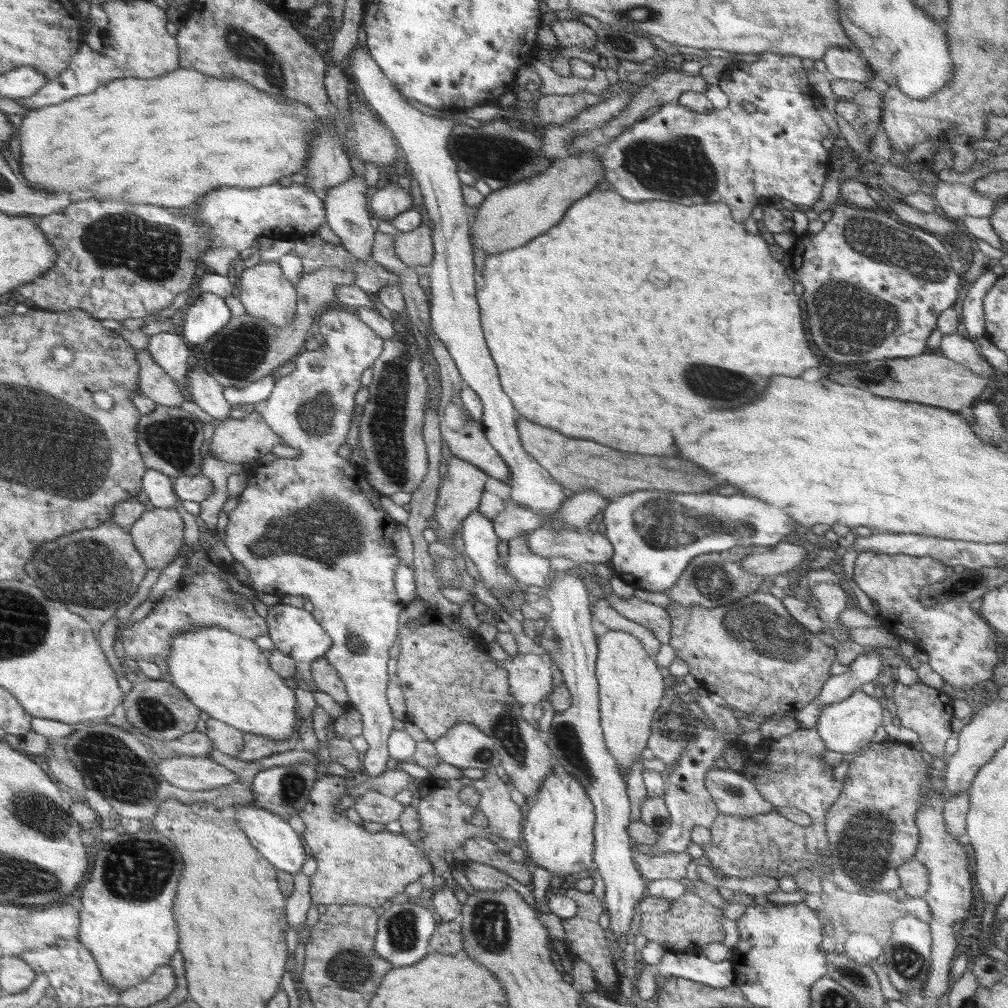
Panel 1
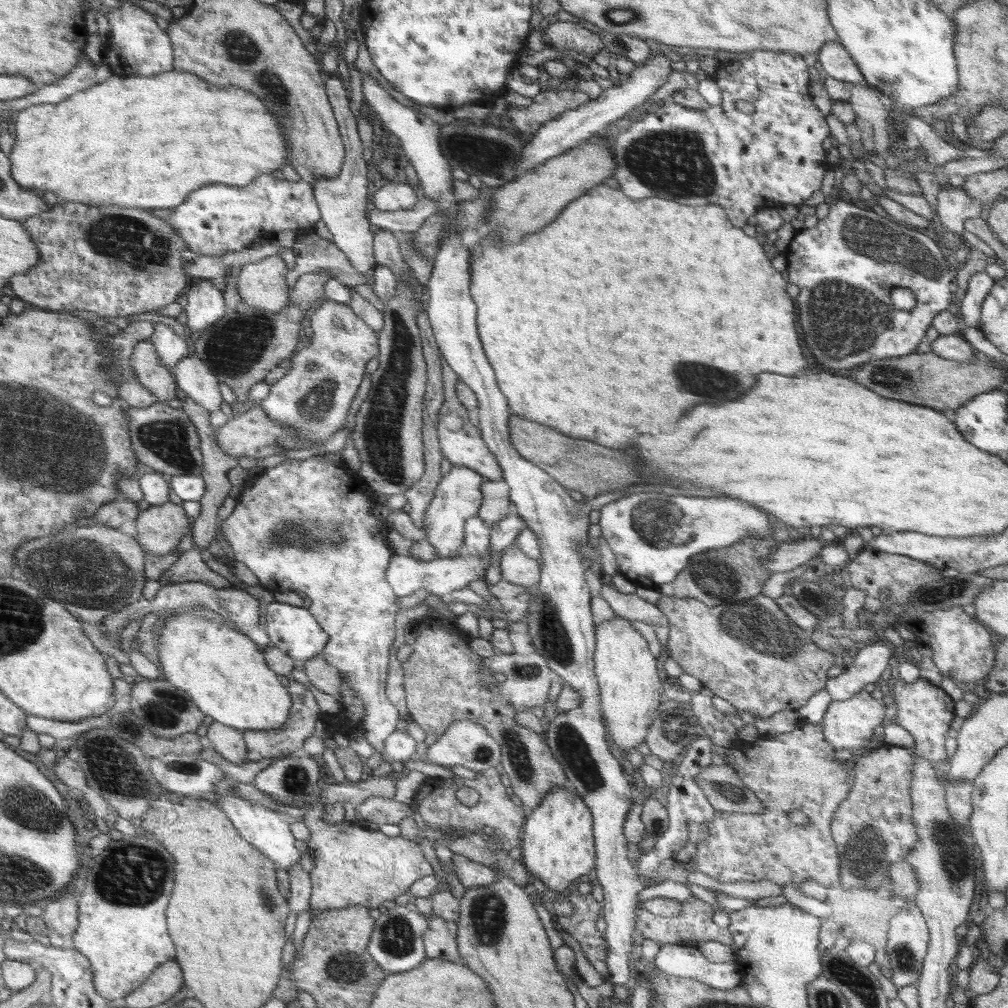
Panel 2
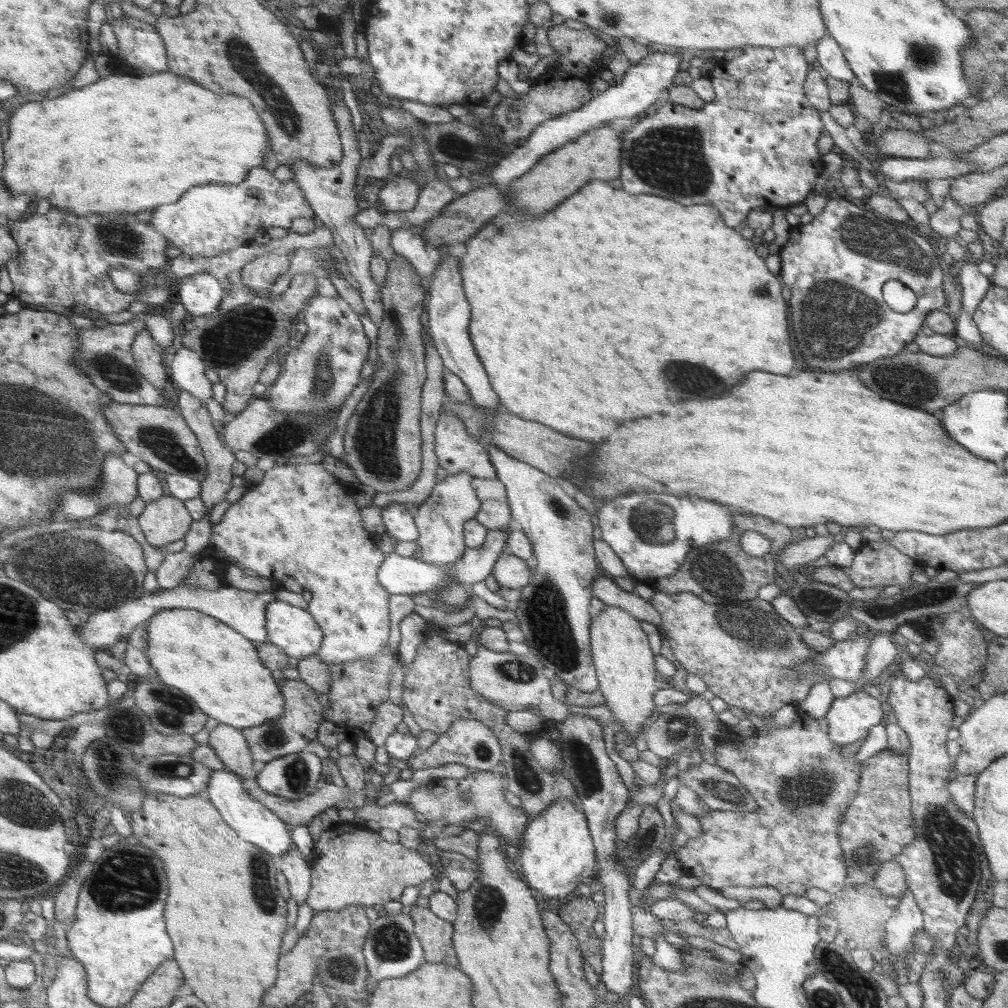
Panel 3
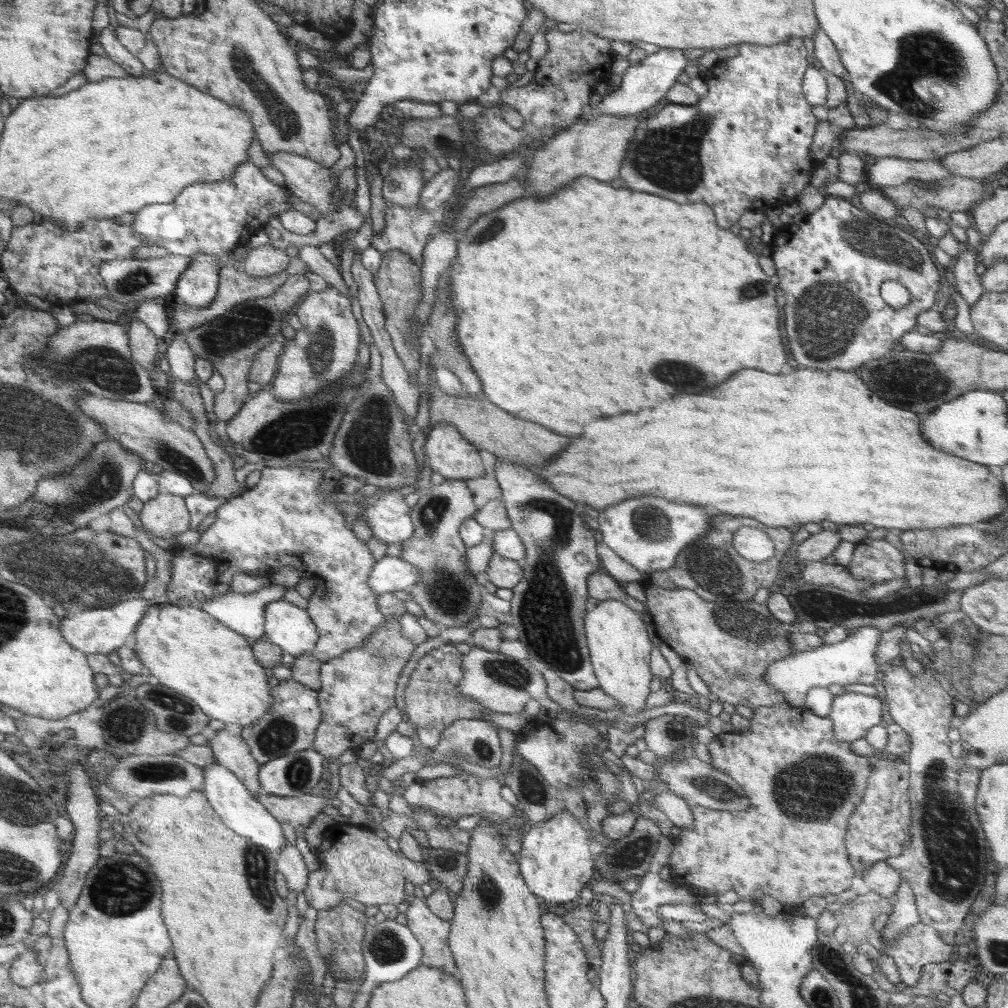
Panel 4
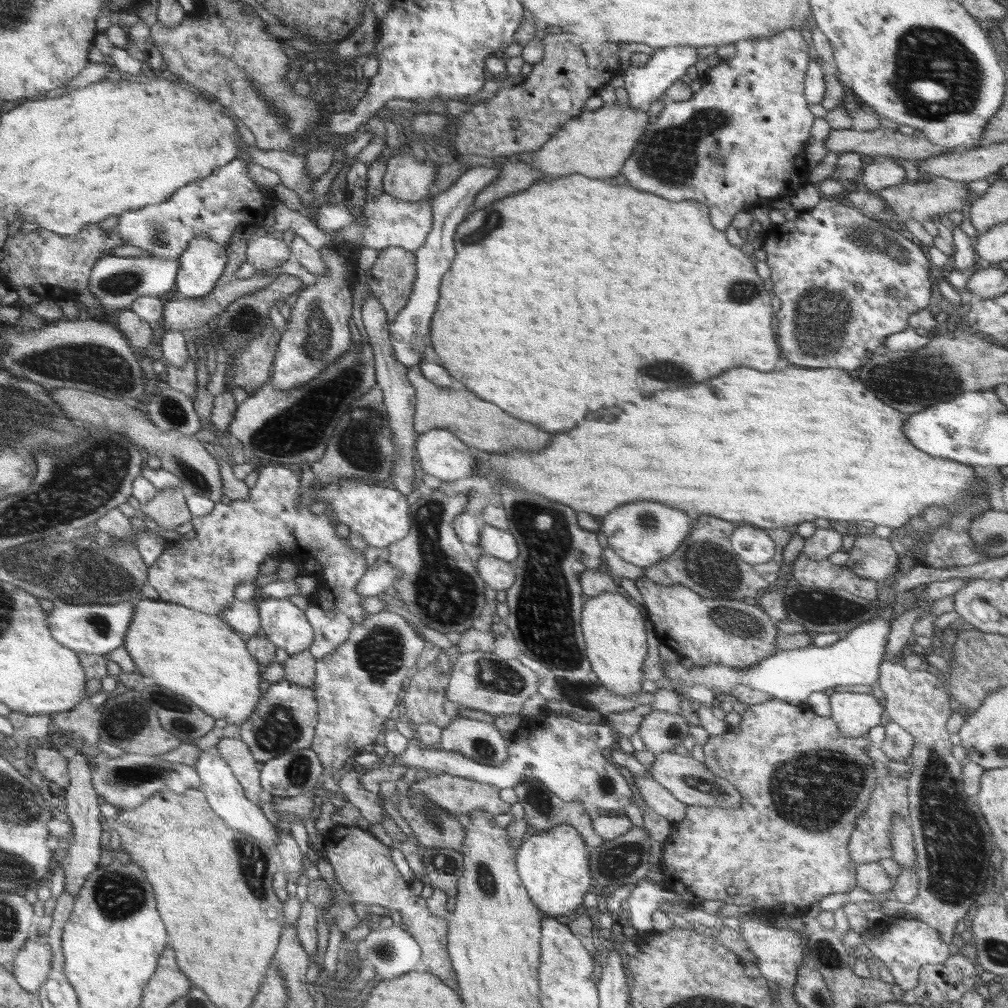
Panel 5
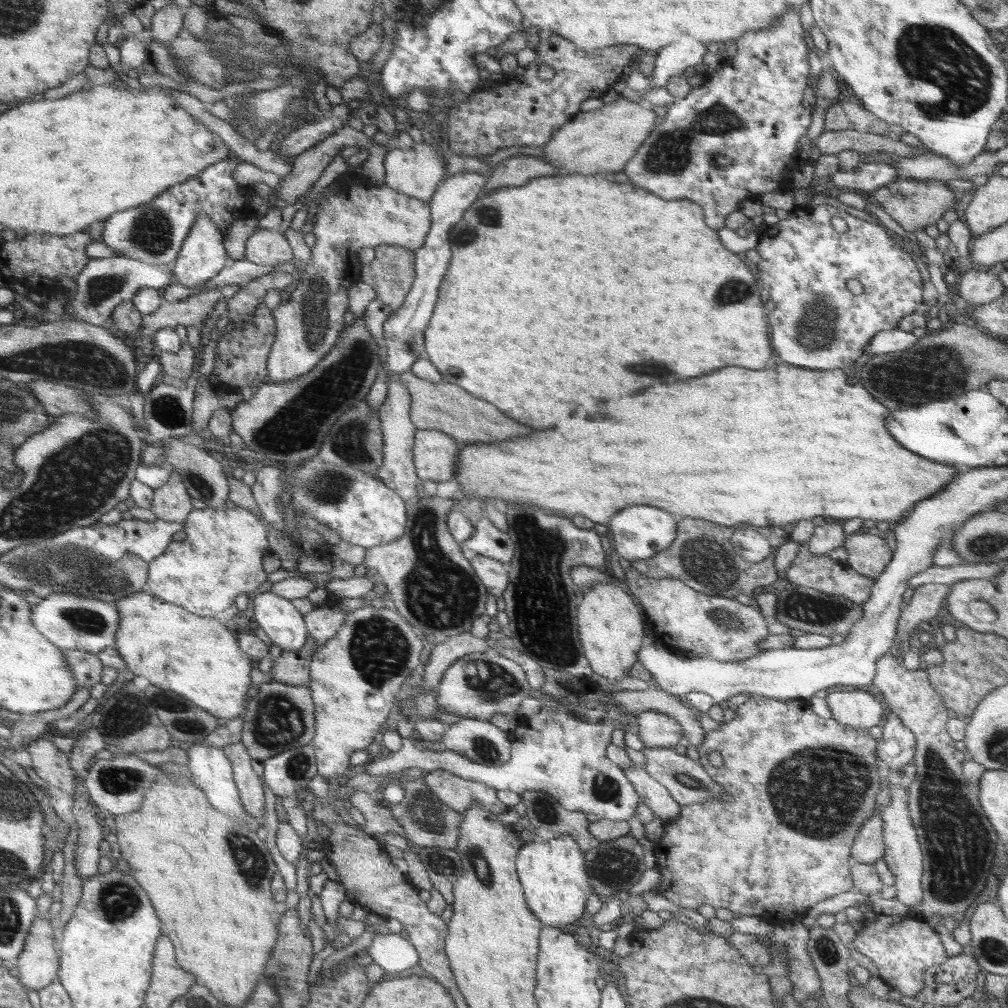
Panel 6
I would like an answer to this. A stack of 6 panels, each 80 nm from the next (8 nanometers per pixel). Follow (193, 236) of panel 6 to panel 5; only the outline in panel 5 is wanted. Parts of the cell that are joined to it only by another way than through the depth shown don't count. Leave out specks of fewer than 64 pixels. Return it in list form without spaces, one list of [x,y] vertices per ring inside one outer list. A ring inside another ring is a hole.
[[[208,237],[193,238],[177,258],[176,288],[182,298],[206,296],[216,286],[228,263],[226,248]]]

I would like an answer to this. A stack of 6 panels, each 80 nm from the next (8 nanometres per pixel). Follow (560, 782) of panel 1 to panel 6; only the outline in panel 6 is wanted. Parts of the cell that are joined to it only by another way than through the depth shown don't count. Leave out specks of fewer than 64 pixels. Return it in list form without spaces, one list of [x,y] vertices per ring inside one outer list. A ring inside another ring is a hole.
[[[568,835],[554,840],[536,838],[521,849],[516,868],[521,885],[525,886],[525,900],[543,926],[566,928],[580,920],[592,890],[588,886],[589,873],[584,870],[584,854],[576,838]]]

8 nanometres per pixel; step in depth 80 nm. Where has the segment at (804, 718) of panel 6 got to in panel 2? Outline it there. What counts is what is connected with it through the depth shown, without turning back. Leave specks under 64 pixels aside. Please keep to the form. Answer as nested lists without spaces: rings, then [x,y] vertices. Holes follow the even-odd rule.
[[[801,720],[792,732],[774,736],[760,736],[760,738],[756,739],[752,744],[746,744],[746,748],[744,748],[744,744],[734,744],[734,746],[727,748],[726,754],[722,758],[725,764],[732,767],[737,775],[741,777],[741,780],[744,781],[745,785],[752,792],[756,793],[757,797],[762,801],[762,804],[764,804],[765,809],[758,814],[746,812],[718,812],[713,821],[706,823],[710,836],[708,836],[706,840],[702,840],[702,842],[696,844],[696,854],[694,854],[692,860],[690,860],[690,862],[694,862],[694,866],[696,867],[695,870],[702,872],[702,874],[706,874],[706,876],[710,876],[710,878],[714,878],[714,880],[720,883],[757,882],[762,880],[762,878],[765,878],[766,880],[774,882],[774,884],[777,884],[779,887],[791,884],[796,888],[799,888],[804,881],[814,880],[823,887],[829,889],[832,887],[838,888],[841,880],[840,860],[838,858],[836,841],[833,840],[833,834],[830,834],[830,832],[832,832],[830,824],[833,823],[833,816],[836,814],[840,802],[848,798],[848,792],[852,790],[855,780],[854,771],[852,769],[847,770],[844,768],[844,763],[837,759],[836,750],[833,748],[833,745],[826,740],[824,728],[821,723],[810,724]],[[792,810],[800,810],[800,812],[804,812],[804,814],[808,816],[810,822],[804,824],[804,826],[802,826],[802,824],[794,824],[794,822],[790,822],[786,814],[792,812]]]

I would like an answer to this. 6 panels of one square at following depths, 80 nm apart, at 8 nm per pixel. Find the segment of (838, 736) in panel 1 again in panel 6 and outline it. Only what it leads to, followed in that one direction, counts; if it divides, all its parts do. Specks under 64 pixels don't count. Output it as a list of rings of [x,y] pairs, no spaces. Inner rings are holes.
[[[860,688],[830,692],[825,699],[831,710],[830,717],[855,729],[868,730],[881,724],[886,715],[885,705]]]

